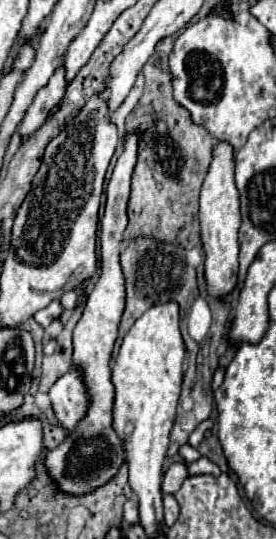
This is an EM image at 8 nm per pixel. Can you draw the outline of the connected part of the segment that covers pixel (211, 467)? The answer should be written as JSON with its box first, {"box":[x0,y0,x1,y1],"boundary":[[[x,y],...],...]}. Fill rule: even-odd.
{"box":[189,458,221,476],"boundary":[[[199,458],[197,462],[189,464],[189,474],[191,474],[191,476],[193,476],[193,474],[215,474],[215,476],[219,476],[221,470],[219,470],[219,466],[213,464],[211,460]]]}

